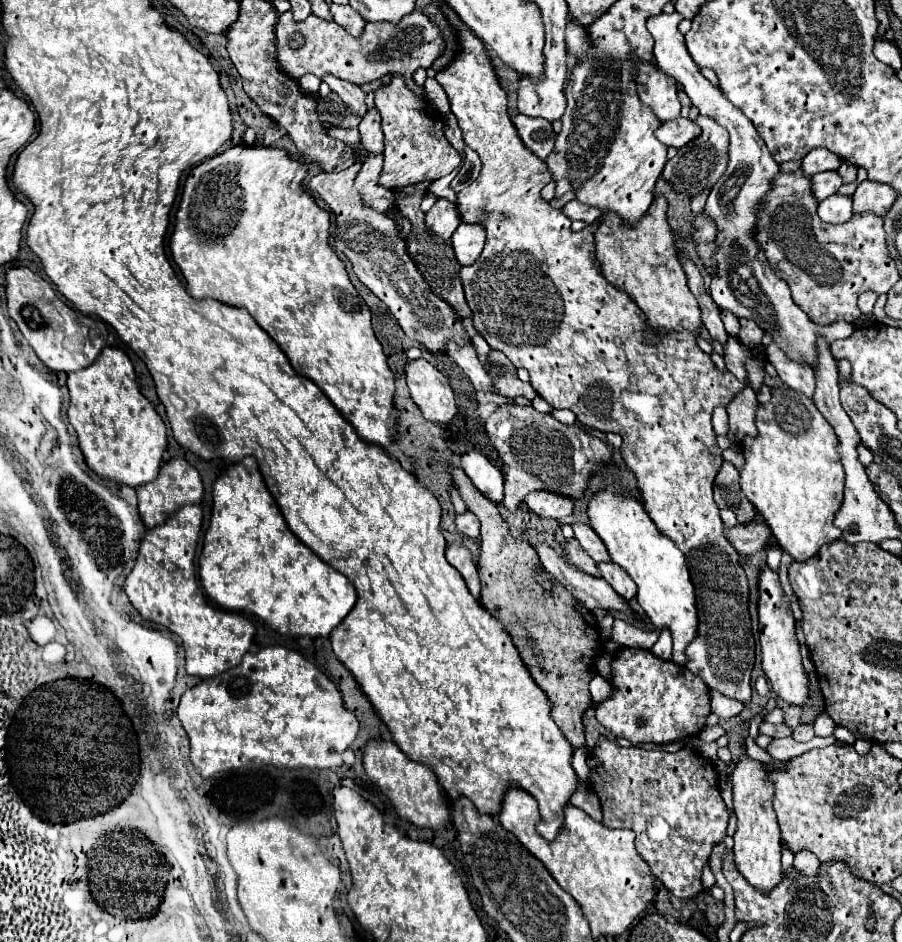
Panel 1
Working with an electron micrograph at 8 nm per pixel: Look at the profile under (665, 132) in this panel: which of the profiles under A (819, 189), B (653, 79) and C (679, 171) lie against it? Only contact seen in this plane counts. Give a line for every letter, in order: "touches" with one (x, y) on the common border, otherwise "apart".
A: apart
B: touches (671, 119)
C: touches (695, 137)

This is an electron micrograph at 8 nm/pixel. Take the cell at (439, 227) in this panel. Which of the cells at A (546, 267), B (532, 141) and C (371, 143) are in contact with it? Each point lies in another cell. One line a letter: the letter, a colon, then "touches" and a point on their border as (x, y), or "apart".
A: touches (457, 211)
B: apart
C: apart

